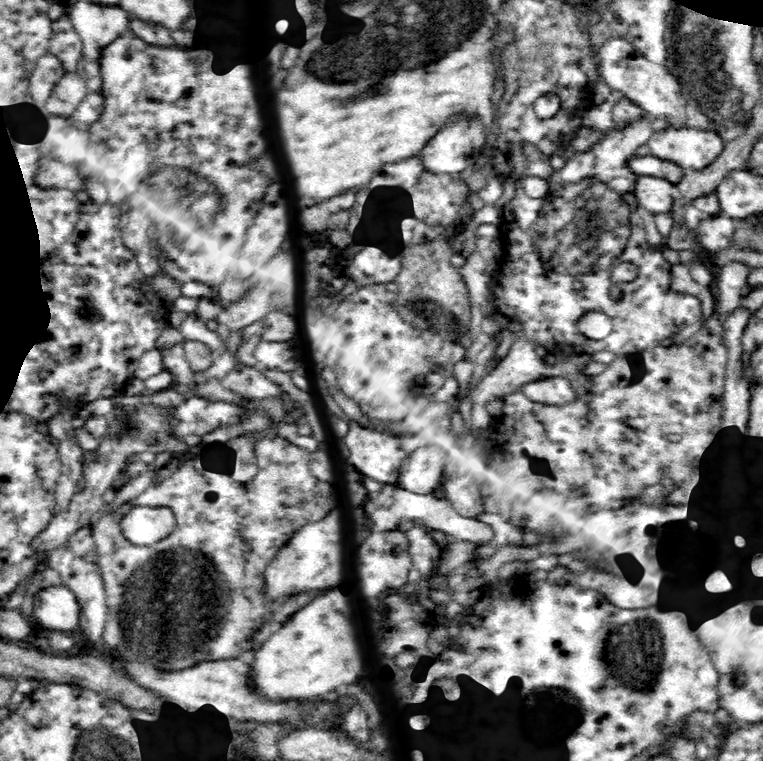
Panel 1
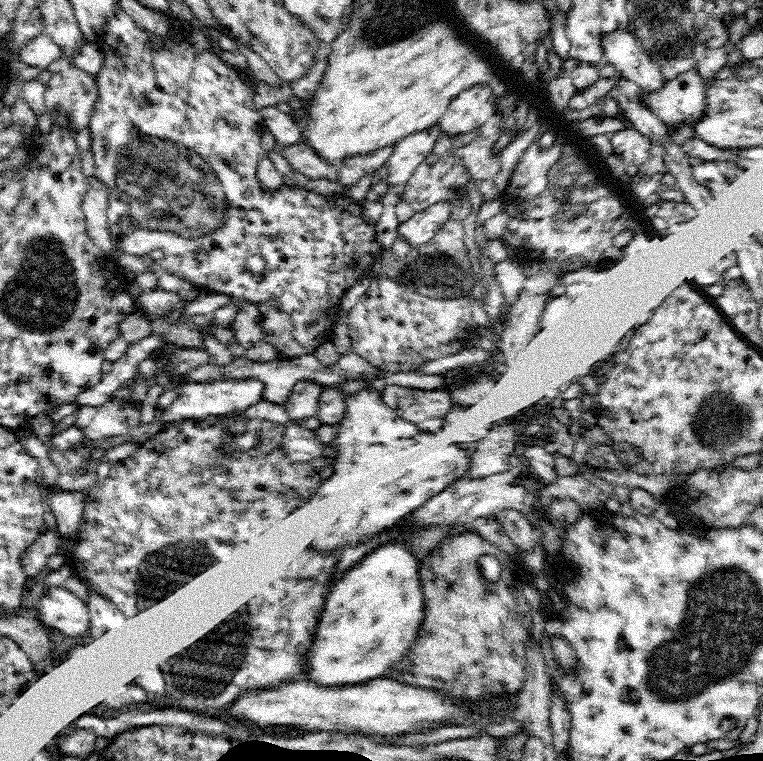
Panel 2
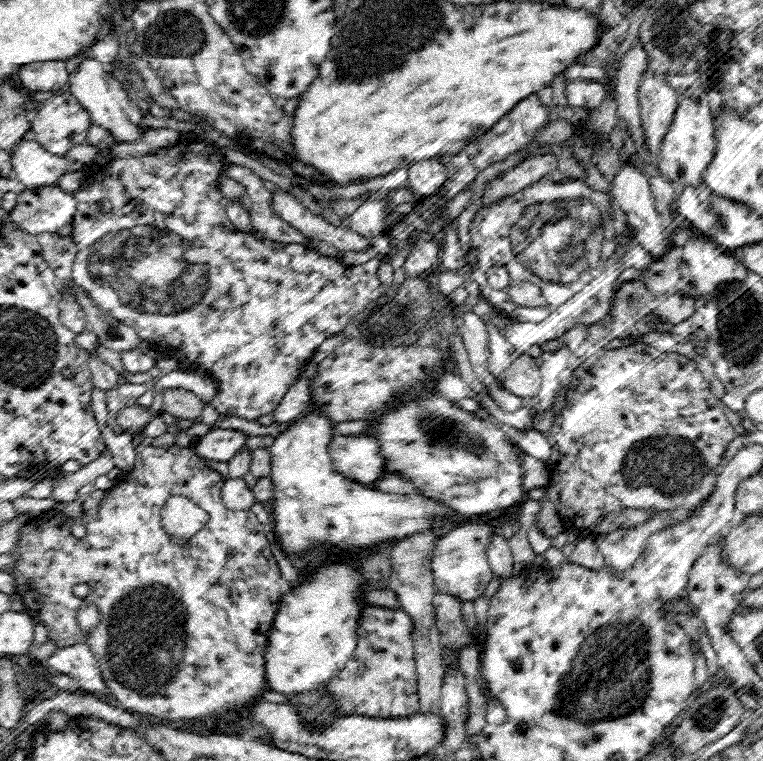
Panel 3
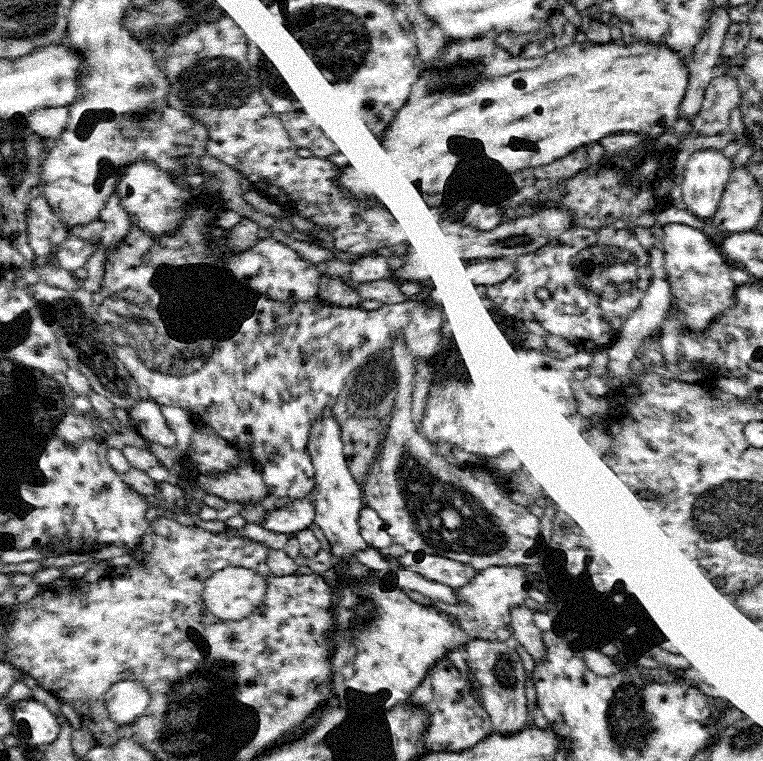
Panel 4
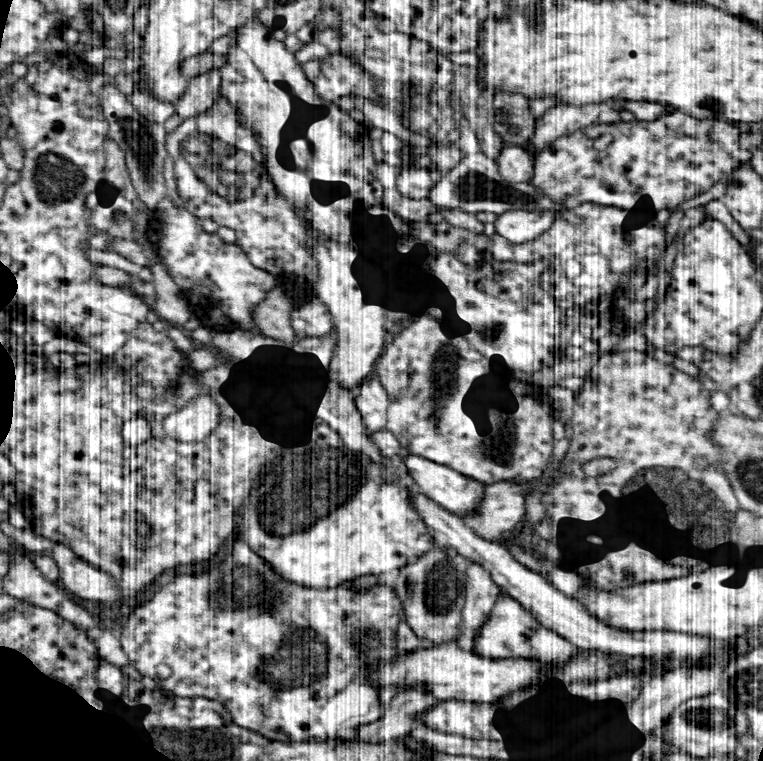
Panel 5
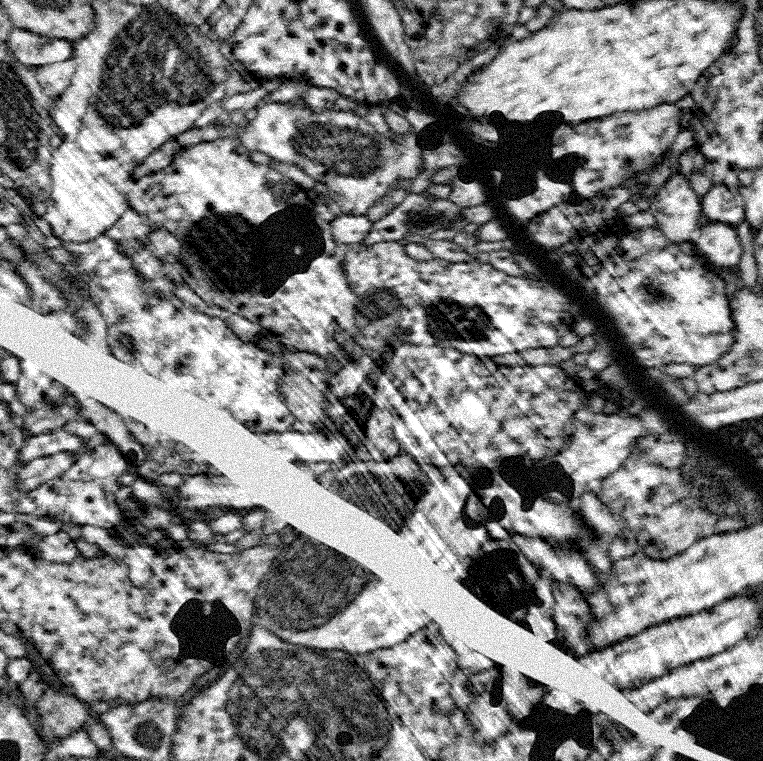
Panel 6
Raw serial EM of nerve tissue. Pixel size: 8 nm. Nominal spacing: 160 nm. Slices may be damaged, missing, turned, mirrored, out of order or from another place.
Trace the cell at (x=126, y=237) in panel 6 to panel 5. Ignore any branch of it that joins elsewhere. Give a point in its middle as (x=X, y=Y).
(x=200, y=93)

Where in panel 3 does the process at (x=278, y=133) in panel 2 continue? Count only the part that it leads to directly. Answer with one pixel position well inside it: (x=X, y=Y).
(x=263, y=221)

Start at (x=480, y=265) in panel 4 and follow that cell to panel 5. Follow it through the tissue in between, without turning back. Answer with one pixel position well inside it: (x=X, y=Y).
(x=519, y=226)

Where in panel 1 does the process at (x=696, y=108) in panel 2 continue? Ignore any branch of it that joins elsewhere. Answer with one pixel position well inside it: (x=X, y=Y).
(x=692, y=148)

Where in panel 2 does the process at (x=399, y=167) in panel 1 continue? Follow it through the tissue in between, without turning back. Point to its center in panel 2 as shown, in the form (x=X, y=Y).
(x=408, y=154)

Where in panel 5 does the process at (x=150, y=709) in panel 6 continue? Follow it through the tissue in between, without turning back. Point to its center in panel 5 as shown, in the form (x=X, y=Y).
(x=84, y=582)

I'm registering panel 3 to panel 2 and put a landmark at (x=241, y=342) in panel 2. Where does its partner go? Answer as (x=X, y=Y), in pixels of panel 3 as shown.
(x=200, y=399)

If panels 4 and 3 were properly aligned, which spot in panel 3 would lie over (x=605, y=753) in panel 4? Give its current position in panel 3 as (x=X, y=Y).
(x=574, y=716)

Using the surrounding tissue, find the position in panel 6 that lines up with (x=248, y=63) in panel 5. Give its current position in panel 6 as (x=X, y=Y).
(x=167, y=160)

